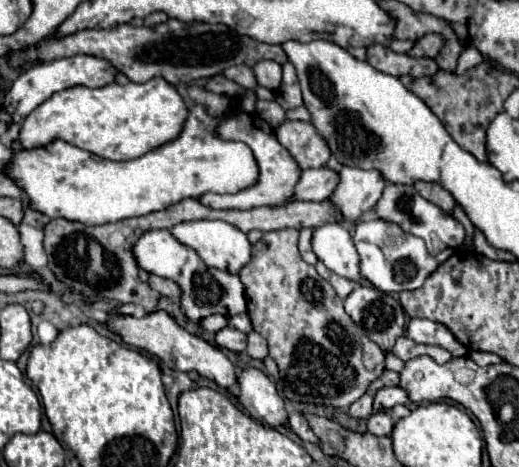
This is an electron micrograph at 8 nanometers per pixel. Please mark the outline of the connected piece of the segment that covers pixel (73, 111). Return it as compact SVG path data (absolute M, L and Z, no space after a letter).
M152 78L144 84L128 82L124 86L114 82L102 88L72 86L54 94L22 122L16 144L22 150L34 150L34 146L70 140L70 144L106 160L134 160L174 140L186 116L188 108L182 96L162 78Z

